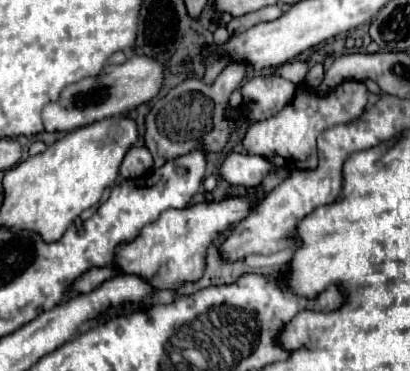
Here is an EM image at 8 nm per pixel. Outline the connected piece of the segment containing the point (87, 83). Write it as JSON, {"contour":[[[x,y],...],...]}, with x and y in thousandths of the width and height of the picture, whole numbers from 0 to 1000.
{"contour":[[[329,148],[300,175],[256,175],[237,208],[212,208],[198,213],[193,224],[159,235],[149,267],[120,278],[105,294],[110,353],[178,353],[188,342],[207,342],[261,315],[300,310],[339,288],[344,278],[373,267],[393,240],[393,218],[398,218],[398,175],[373,154]]]}

